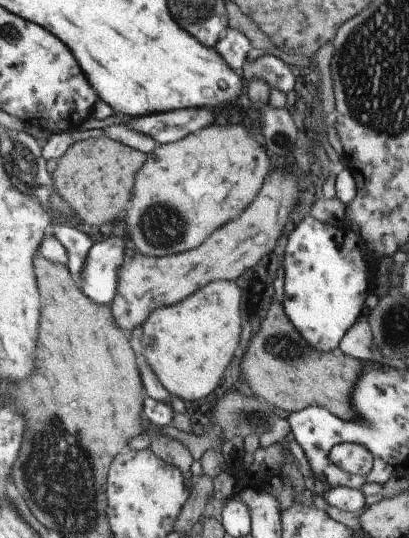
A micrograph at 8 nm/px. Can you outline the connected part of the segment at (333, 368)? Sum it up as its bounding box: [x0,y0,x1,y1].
[241,300,371,420]

